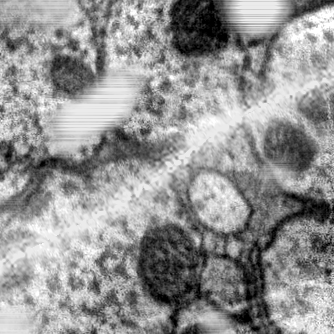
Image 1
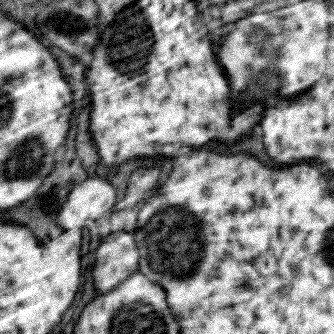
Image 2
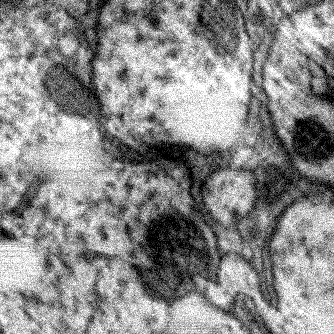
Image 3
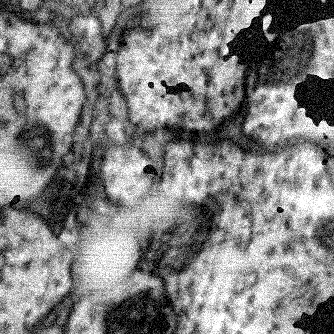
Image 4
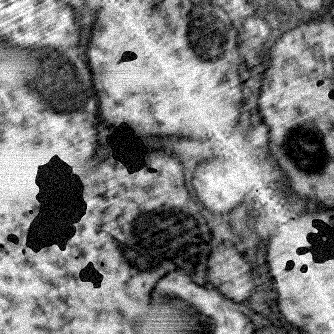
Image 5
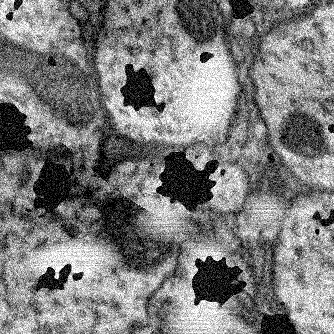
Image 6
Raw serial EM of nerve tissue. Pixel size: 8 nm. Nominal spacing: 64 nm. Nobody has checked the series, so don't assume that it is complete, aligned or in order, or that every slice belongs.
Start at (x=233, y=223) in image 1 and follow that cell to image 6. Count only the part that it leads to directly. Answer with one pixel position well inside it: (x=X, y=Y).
(x=224, y=185)

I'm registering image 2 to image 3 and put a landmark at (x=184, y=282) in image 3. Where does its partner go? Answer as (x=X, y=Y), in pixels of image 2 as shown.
(x=149, y=264)

